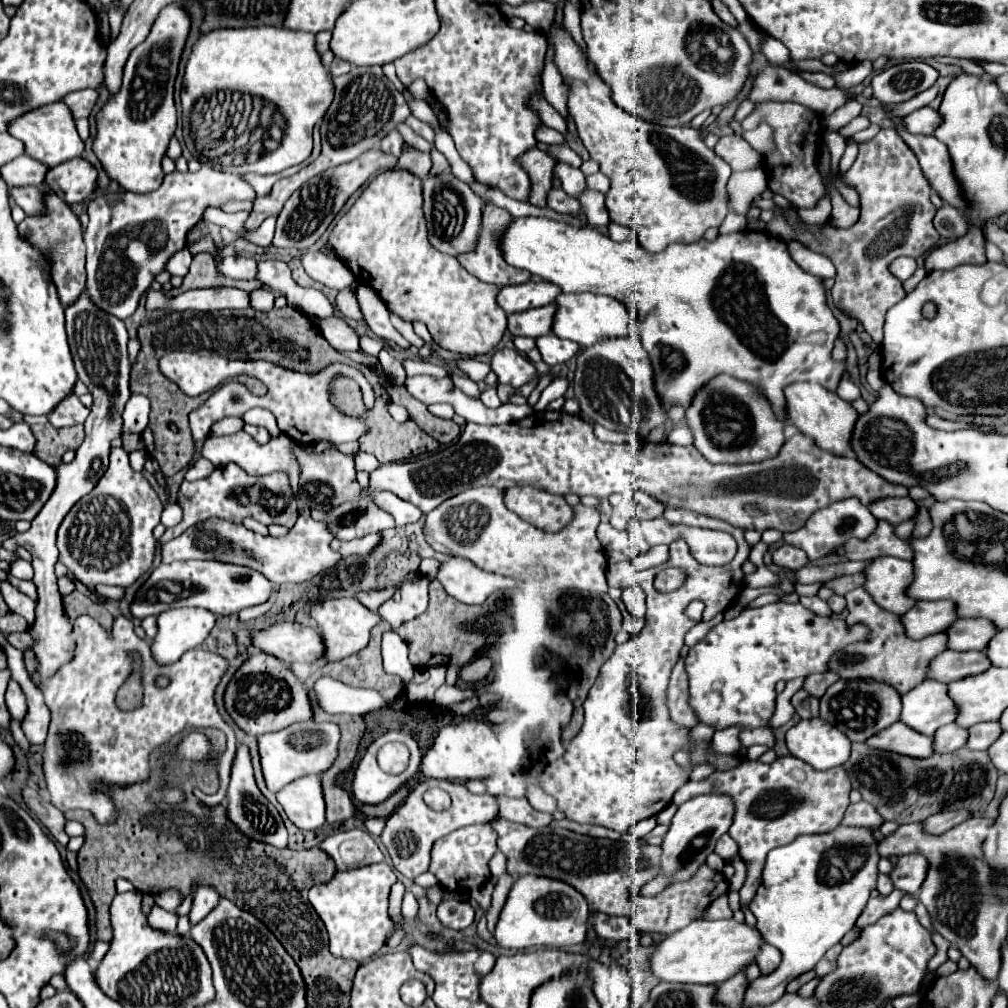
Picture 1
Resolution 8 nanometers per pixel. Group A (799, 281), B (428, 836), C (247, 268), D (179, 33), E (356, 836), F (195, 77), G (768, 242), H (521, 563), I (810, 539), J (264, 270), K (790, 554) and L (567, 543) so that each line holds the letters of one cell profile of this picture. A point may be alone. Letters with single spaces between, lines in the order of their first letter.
A G
B
C
D
E
F
H L
I
J
K

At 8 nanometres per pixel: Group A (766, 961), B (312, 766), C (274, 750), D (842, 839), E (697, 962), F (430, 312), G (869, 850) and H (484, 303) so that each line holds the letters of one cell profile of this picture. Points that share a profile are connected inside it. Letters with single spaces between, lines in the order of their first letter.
A
B C
D G
E
F H

